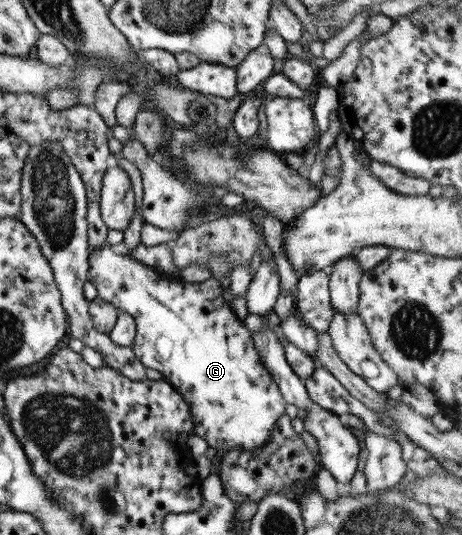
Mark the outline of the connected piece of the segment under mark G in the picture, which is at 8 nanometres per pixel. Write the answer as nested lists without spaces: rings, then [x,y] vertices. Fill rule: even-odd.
[[[107,243],[89,252],[86,282],[92,284],[97,296],[111,303],[117,310],[127,313],[135,321],[135,336],[130,345],[136,359],[162,375],[186,402],[192,416],[190,434],[204,440],[216,451],[256,451],[272,437],[274,422],[284,414],[286,402],[273,382],[269,369],[261,362],[254,349],[253,337],[238,319],[232,308],[223,302],[216,278],[201,282],[182,282],[171,279],[159,271],[130,259],[127,254],[116,254]]]

